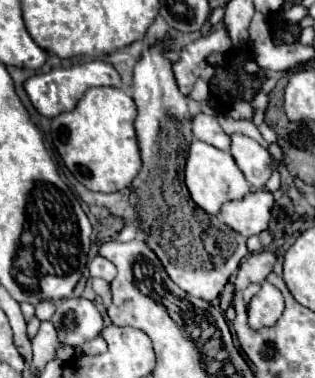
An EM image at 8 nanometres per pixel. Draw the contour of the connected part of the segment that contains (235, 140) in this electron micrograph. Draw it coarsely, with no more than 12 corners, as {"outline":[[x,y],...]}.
{"outline":[[232,137],[232,157],[254,189],[264,189],[274,165],[268,149]]}

